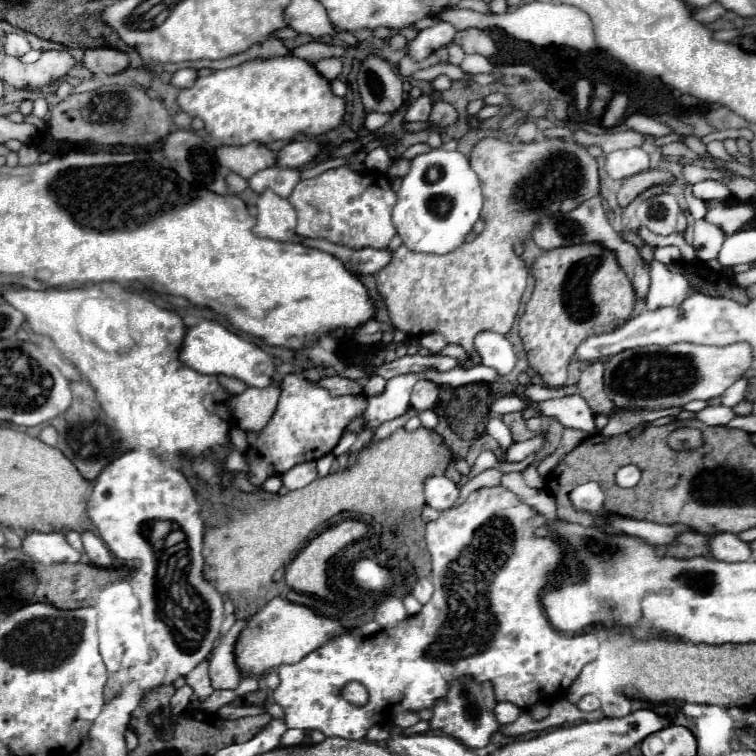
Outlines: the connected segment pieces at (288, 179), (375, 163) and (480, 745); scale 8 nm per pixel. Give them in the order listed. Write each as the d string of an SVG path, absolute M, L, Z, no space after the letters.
M268 167L268 169L262 169L256 175L252 175L248 179L248 185L256 195L260 195L266 189L272 189L278 195L288 197L298 181L300 181L300 171L298 169Z
M378 147L378 149L372 149L368 155L366 155L366 161L364 165L370 169L370 171L380 171L380 173L386 173L390 167L392 167L394 159L390 157L390 153L384 149L384 147Z
M470 675L458 677L454 681L450 681L450 687L448 687L446 697L442 697L442 699L438 699L434 703L434 707L432 707L432 713L434 715L428 721L430 723L430 729L442 731L442 733L446 733L446 735L450 735L454 739L460 739L470 749L484 749L490 743L490 737L500 729L500 725L514 723L518 719L518 715L522 713L522 709L516 707L514 703L498 703L498 705L496 703L498 701L494 697L494 689L492 689L492 683L490 681L478 683Z

